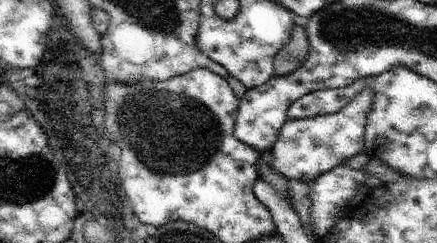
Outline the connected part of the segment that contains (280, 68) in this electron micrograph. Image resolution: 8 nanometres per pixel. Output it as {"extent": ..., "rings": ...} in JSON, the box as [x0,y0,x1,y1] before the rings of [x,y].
{"extent":[274,25,309,76],"rings":[[[294,25],[290,40],[278,51],[274,61],[275,76],[294,72],[307,59],[309,42],[306,27]]]}

